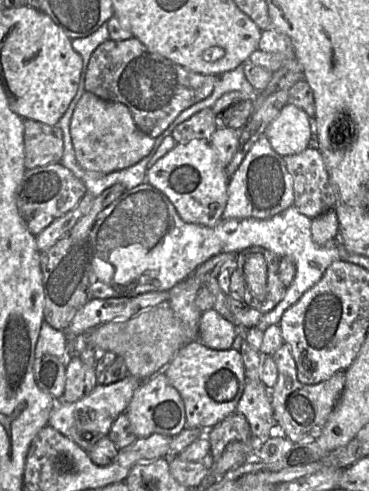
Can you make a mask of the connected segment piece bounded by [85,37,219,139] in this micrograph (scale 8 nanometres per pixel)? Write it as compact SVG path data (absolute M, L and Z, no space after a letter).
M138 39L108 40L92 53L85 76L85 91L124 104L137 127L157 138L184 110L208 98L219 76L194 73L149 51Z

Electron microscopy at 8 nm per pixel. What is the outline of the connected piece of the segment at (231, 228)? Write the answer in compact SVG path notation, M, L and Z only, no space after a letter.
M144 182L126 189L97 215L90 233L92 263L89 282L92 298L133 297L146 292L169 291L217 254L238 254L251 246L260 246L280 257L290 257L297 269L295 278L287 287L283 299L272 310L262 314L256 327L264 330L272 324L279 325L283 313L320 281L334 261L341 259L338 250L341 239L330 241L326 246L319 246L312 239L311 225L312 219L300 213L294 205L267 219L223 219L213 227L189 224L181 219L172 202L162 191Z

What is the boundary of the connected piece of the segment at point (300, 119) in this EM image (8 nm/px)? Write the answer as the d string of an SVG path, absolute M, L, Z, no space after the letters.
M286 104L264 133L281 156L298 154L314 142L314 120L293 104Z

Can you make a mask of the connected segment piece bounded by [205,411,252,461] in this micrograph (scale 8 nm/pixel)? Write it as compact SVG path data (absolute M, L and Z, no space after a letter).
M235 411L225 417L214 427L205 431L210 442L209 458L217 460L226 445L231 441L247 441L252 439L250 425L246 418Z

